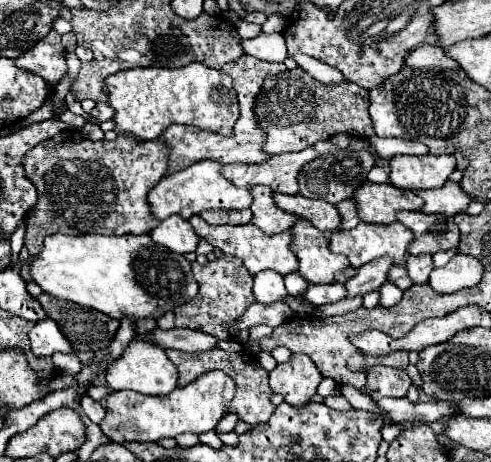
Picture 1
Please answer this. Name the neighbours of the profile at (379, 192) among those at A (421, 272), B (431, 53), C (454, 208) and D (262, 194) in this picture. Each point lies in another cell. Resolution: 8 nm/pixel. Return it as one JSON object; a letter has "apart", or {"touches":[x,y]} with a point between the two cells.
{"A":"apart","B":"apart","C":{"touches":[421,198]},"D":"apart"}

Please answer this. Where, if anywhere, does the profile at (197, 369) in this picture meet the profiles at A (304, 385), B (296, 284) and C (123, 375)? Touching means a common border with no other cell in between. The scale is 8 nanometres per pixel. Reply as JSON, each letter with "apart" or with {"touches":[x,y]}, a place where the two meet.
{"A":{"touches":[268,383]},"B":"apart","C":{"touches":[174,365]}}

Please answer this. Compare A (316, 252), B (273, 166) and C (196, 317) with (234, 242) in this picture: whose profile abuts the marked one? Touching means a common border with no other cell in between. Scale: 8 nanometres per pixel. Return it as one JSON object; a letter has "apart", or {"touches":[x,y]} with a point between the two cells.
{"A":{"touches":[293,251]},"B":"apart","C":{"touches":[242,262]}}

